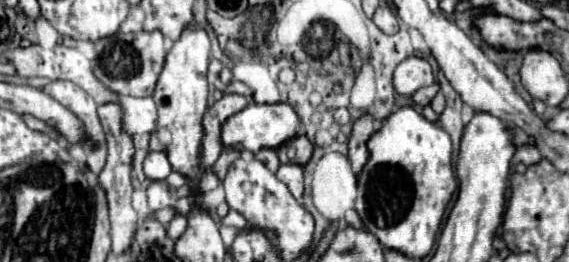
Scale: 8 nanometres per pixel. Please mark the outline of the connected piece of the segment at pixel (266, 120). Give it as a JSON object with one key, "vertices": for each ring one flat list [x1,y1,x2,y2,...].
{"vertices":[[250,103,246,109,228,117,226,123,222,125,222,145,234,147,236,151,246,149,252,153,258,153,262,147,276,149,280,143,284,143,296,135,296,127,298,127,298,117,290,105,284,105,284,103,274,103,274,105]]}

